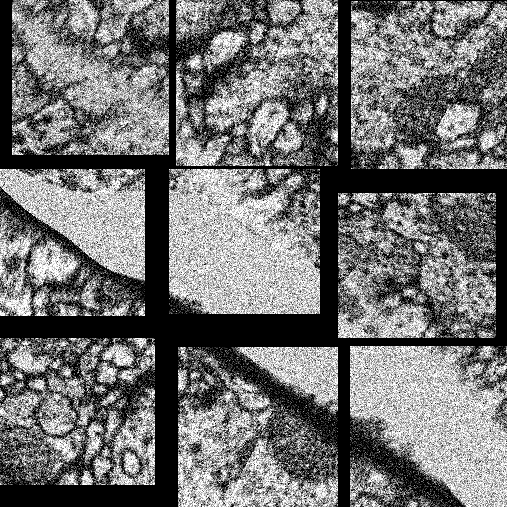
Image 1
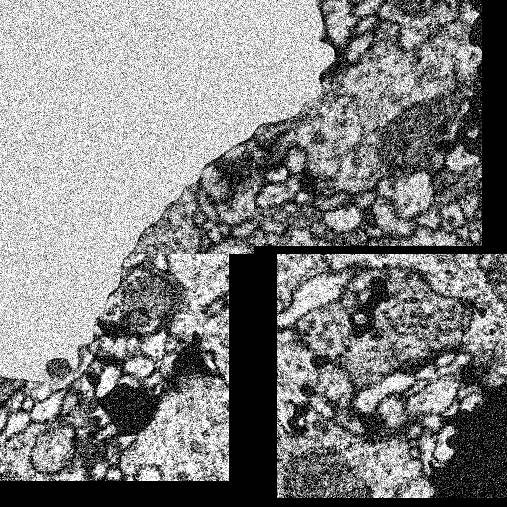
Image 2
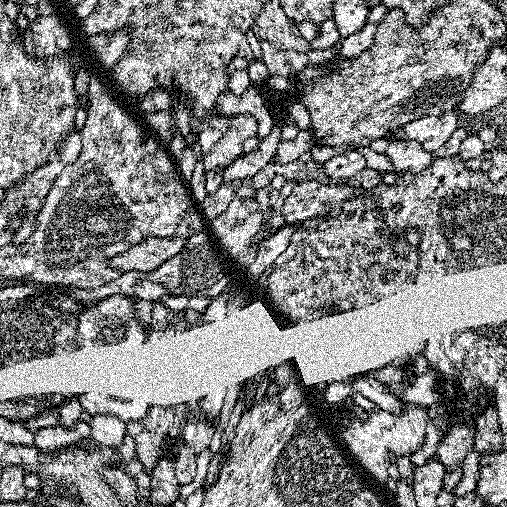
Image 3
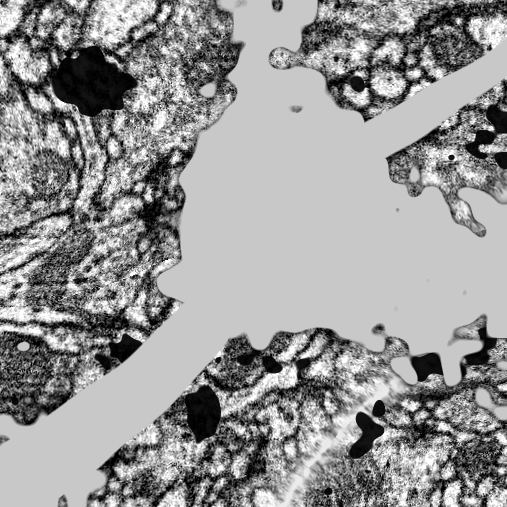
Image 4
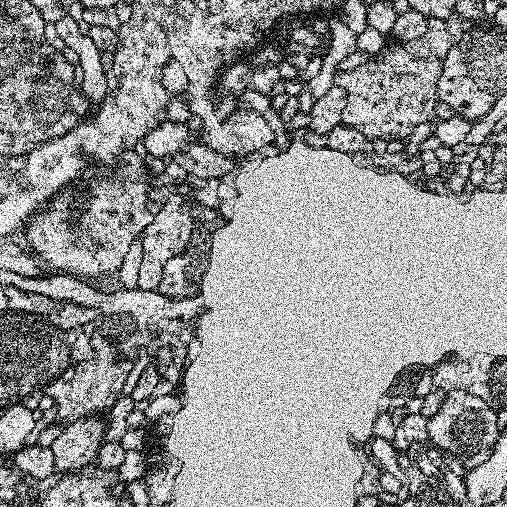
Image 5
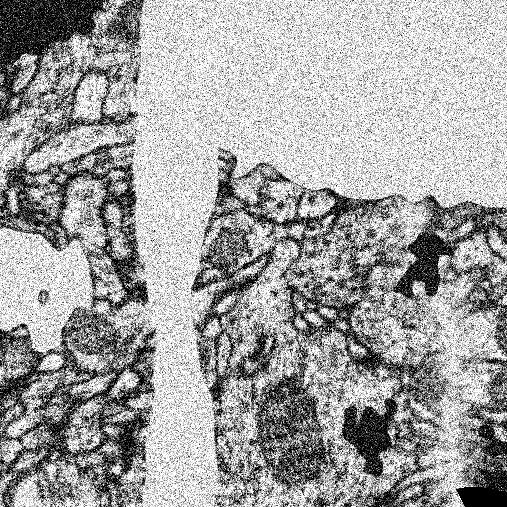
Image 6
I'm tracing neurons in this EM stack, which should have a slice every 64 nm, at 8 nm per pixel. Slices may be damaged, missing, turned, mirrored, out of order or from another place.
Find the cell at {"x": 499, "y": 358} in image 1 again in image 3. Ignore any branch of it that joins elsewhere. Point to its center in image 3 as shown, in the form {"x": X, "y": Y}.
{"x": 470, "y": 505}

